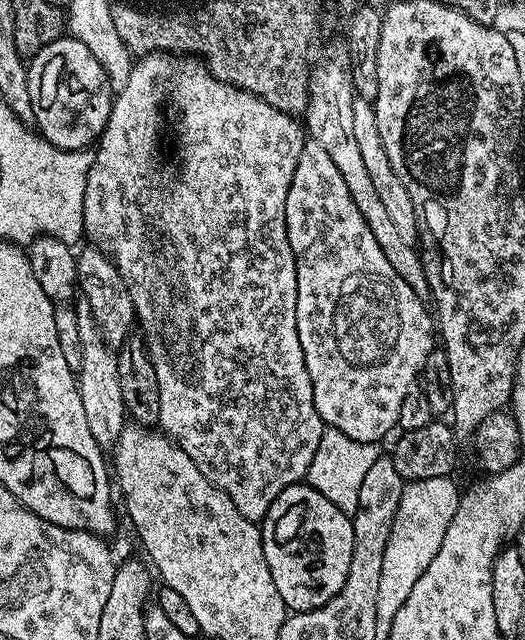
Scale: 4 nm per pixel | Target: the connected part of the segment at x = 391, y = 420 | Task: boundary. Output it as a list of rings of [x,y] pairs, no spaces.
[[[308,140],[301,151],[301,159],[297,159],[297,171],[293,171],[293,183],[289,187],[289,195],[285,199],[285,223],[287,224],[287,238],[291,254],[295,260],[297,271],[297,311],[295,312],[295,326],[297,327],[297,339],[301,339],[301,351],[305,355],[305,367],[309,371],[309,379],[313,383],[313,403],[319,417],[323,420],[324,426],[341,431],[349,435],[354,441],[369,441],[372,443],[382,442],[382,437],[392,428],[398,426],[401,415],[401,402],[405,395],[416,384],[417,378],[422,374],[425,359],[436,348],[436,322],[432,314],[425,306],[424,298],[418,297],[413,288],[393,269],[385,252],[381,251],[373,233],[366,225],[357,206],[350,198],[349,188],[345,180],[338,173],[338,169],[324,147],[319,146],[315,141]]]

